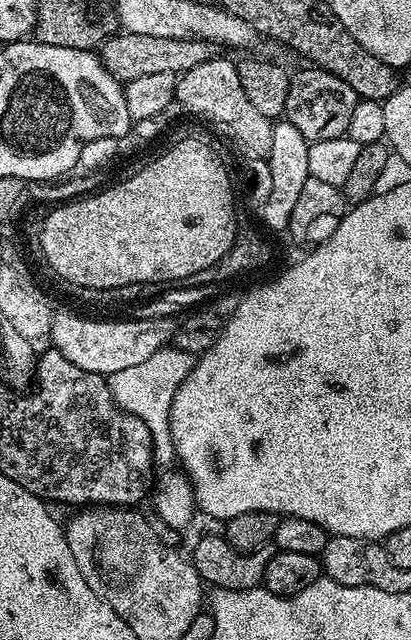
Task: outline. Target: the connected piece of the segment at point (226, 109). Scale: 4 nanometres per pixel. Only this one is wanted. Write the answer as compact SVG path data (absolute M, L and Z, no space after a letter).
M217 55L206 62L197 64L188 72L178 77L178 91L176 98L184 103L186 112L195 113L201 120L208 119L220 123L226 130L233 133L233 138L239 138L249 150L260 154L269 154L272 147L271 118L260 115L256 106L244 95L244 86L240 84L237 64L223 55Z

